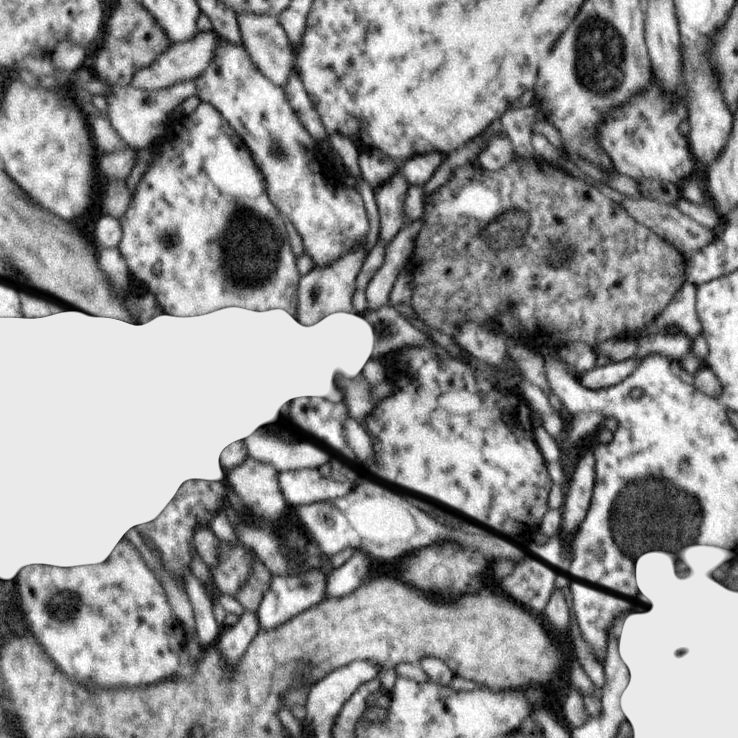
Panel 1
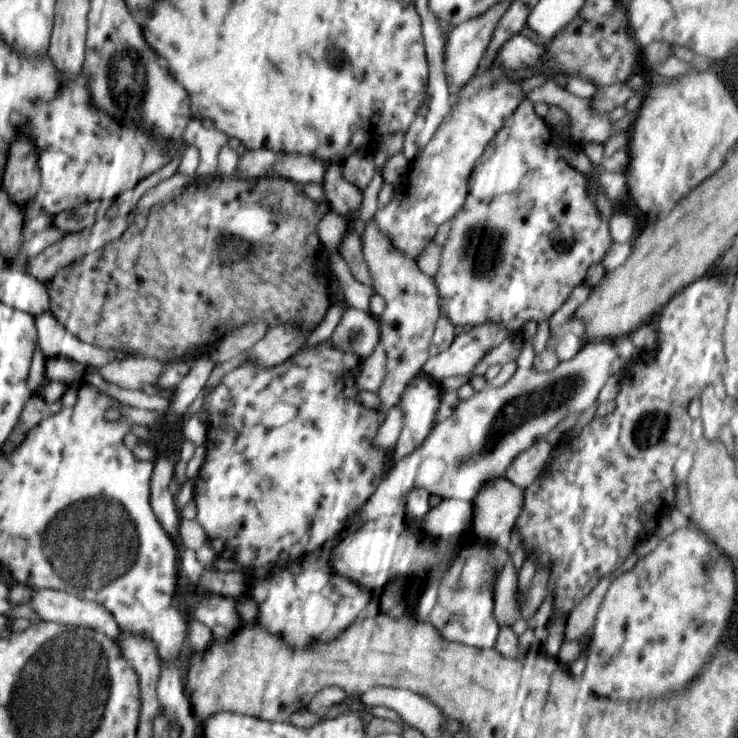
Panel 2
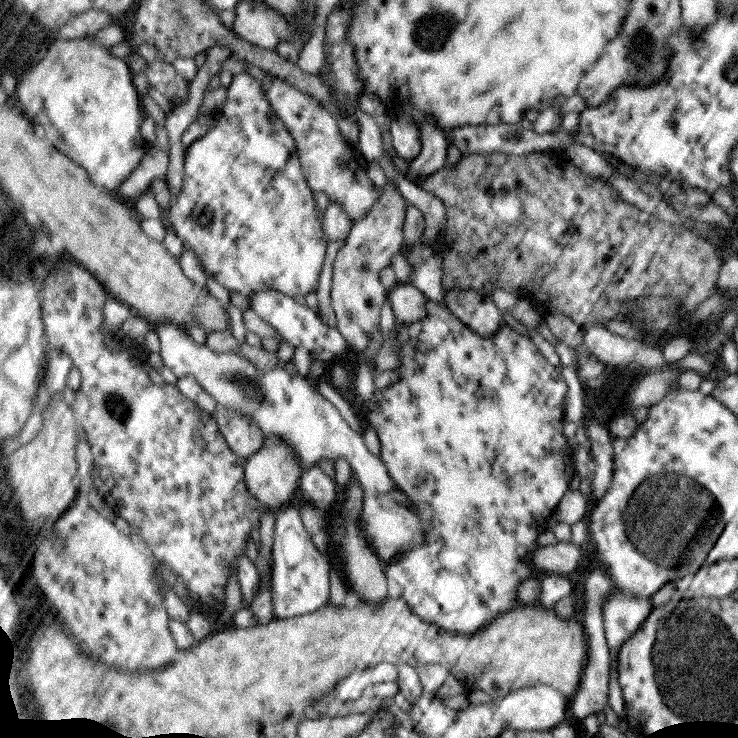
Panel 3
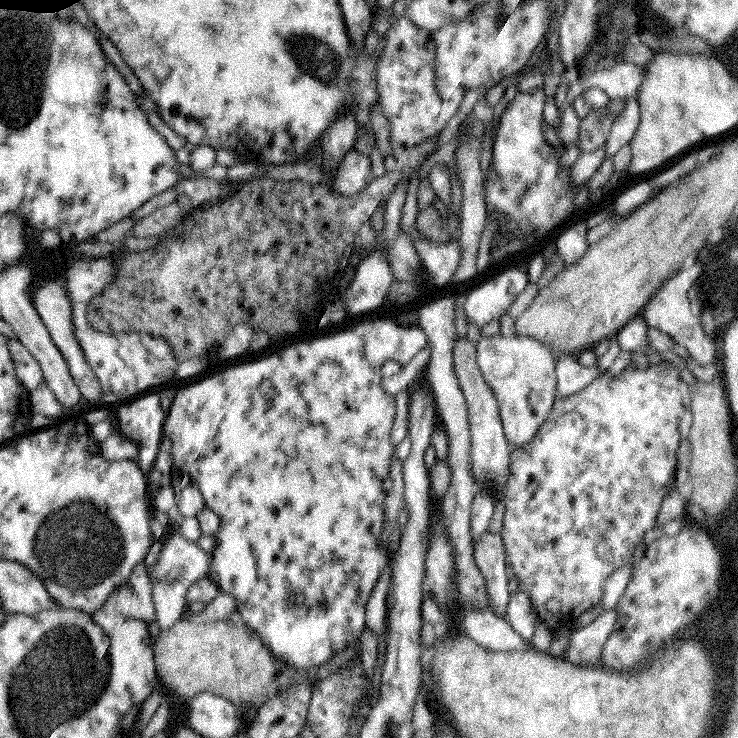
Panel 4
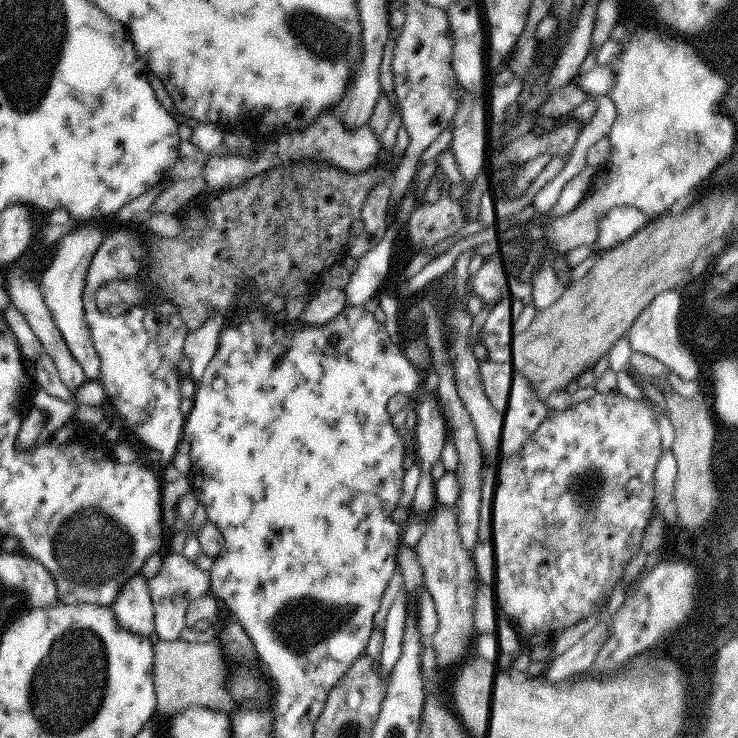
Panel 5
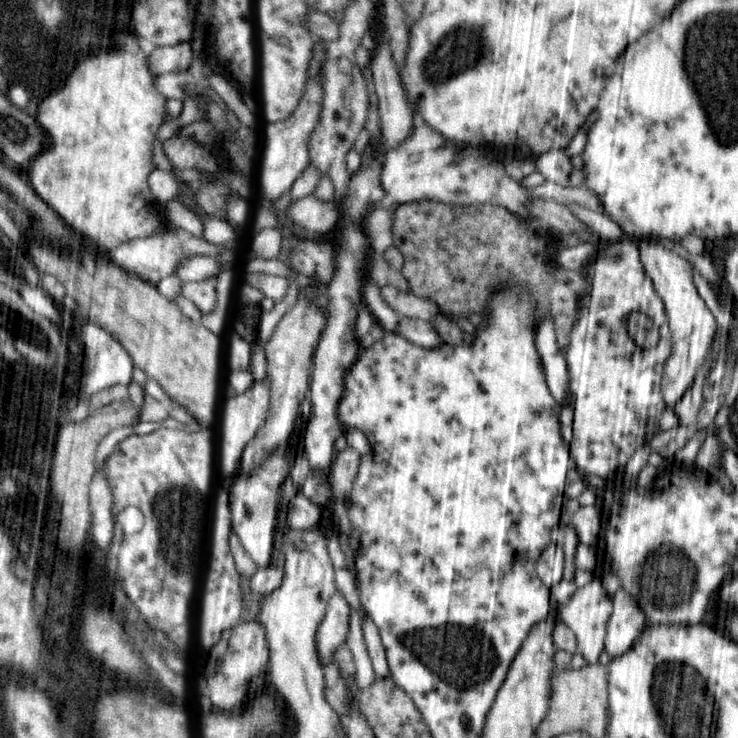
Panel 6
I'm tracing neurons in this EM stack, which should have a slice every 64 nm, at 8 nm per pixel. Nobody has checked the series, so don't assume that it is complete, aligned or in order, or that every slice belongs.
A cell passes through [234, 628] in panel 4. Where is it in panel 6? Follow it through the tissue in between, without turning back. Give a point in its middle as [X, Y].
[577, 704]

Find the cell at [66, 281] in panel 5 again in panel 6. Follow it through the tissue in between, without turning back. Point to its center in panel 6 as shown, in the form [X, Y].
[690, 327]

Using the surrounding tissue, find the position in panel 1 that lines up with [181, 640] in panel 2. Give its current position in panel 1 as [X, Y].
[578, 603]

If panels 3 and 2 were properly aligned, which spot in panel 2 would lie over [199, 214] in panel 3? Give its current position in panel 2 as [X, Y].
[566, 240]

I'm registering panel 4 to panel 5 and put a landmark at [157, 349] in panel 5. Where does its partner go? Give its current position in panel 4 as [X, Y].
[152, 374]

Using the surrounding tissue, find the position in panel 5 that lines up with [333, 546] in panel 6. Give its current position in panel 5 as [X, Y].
[418, 516]

